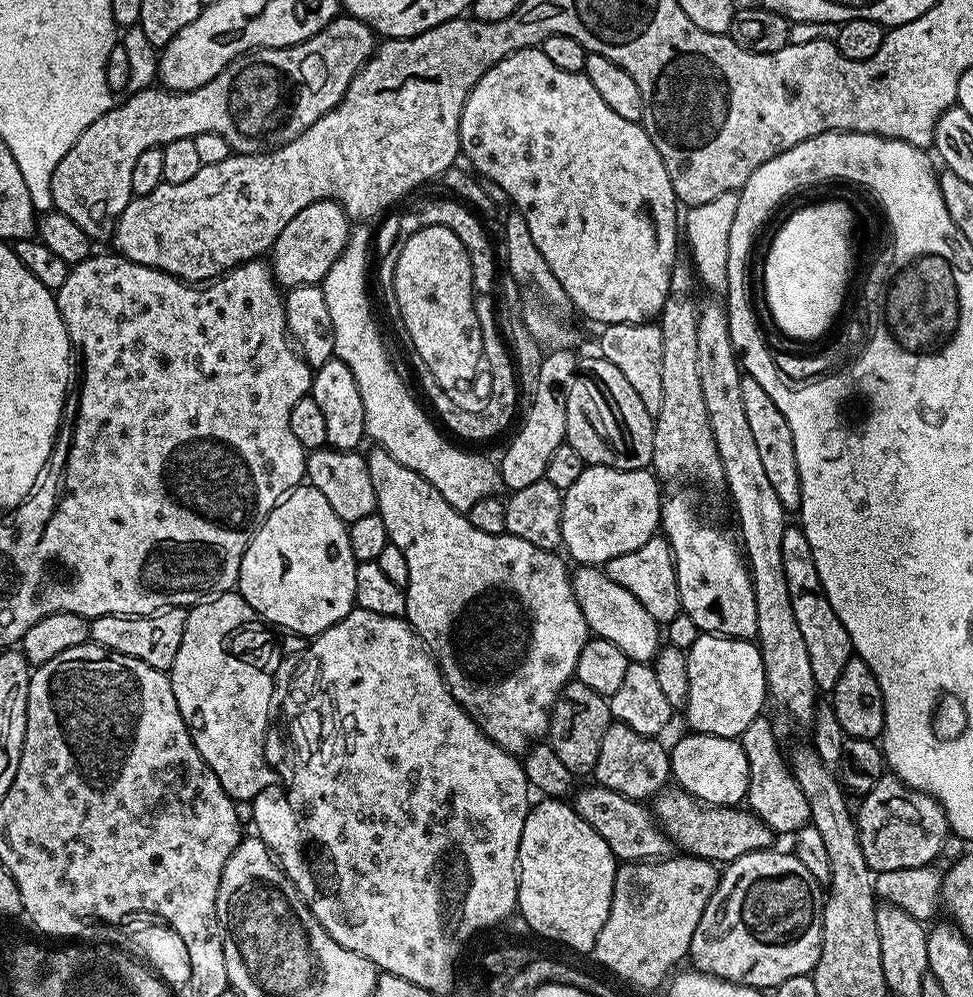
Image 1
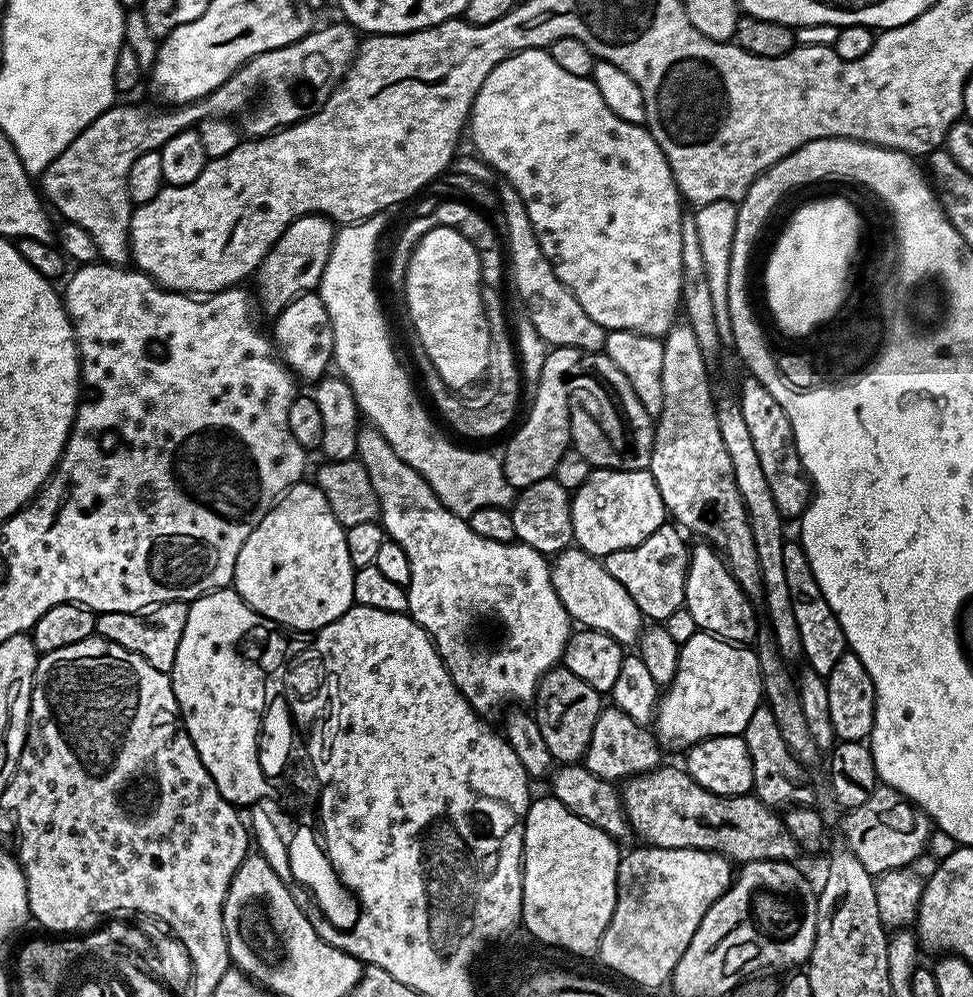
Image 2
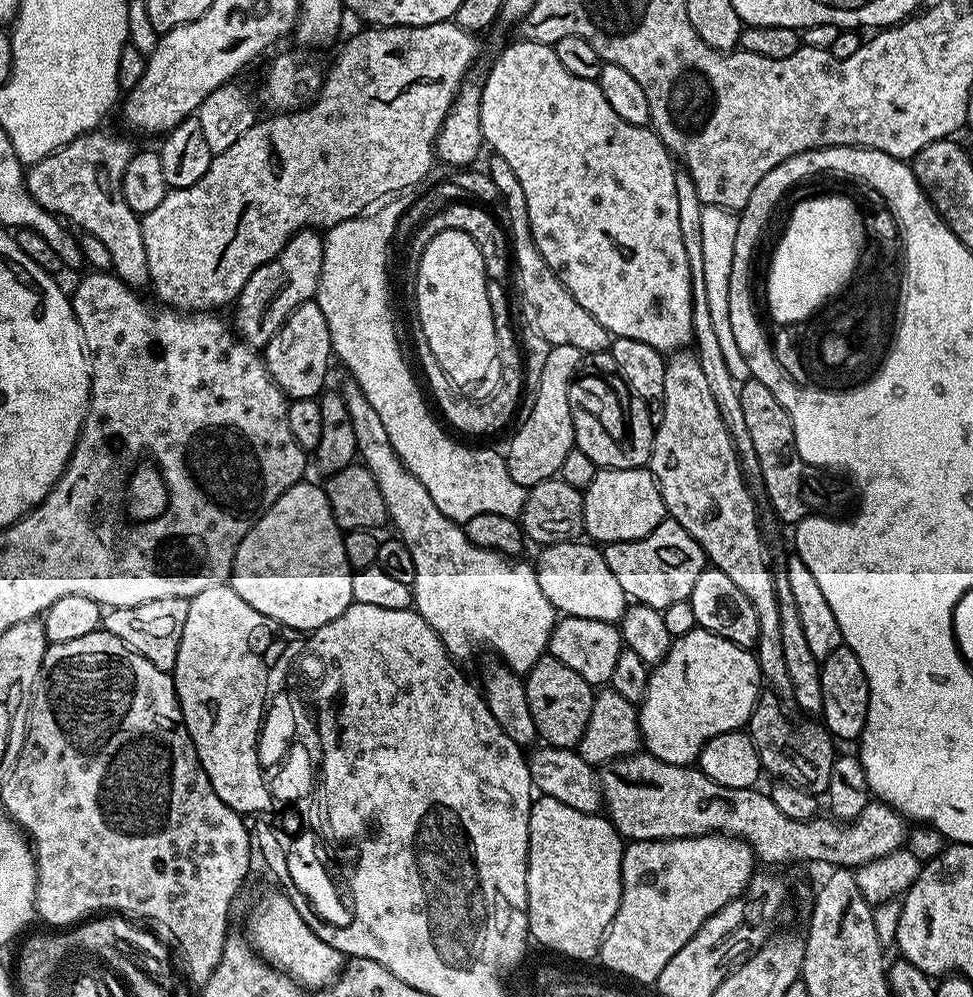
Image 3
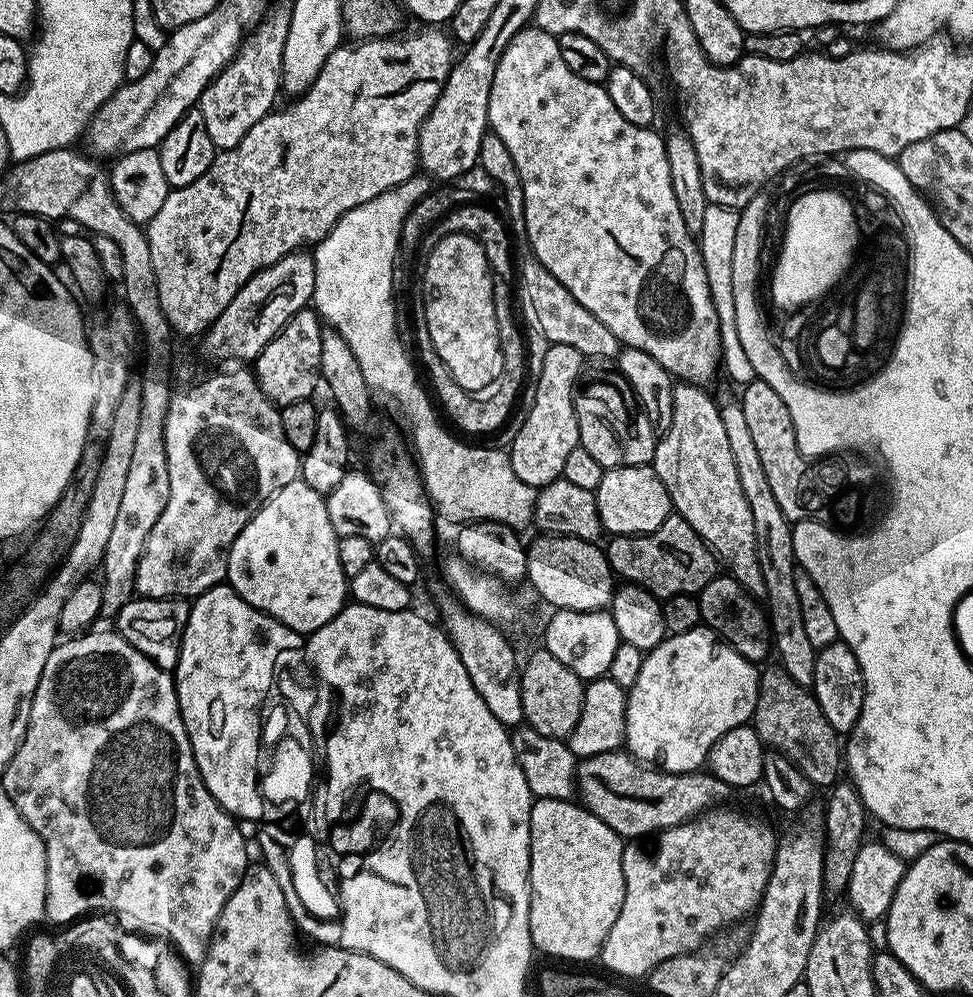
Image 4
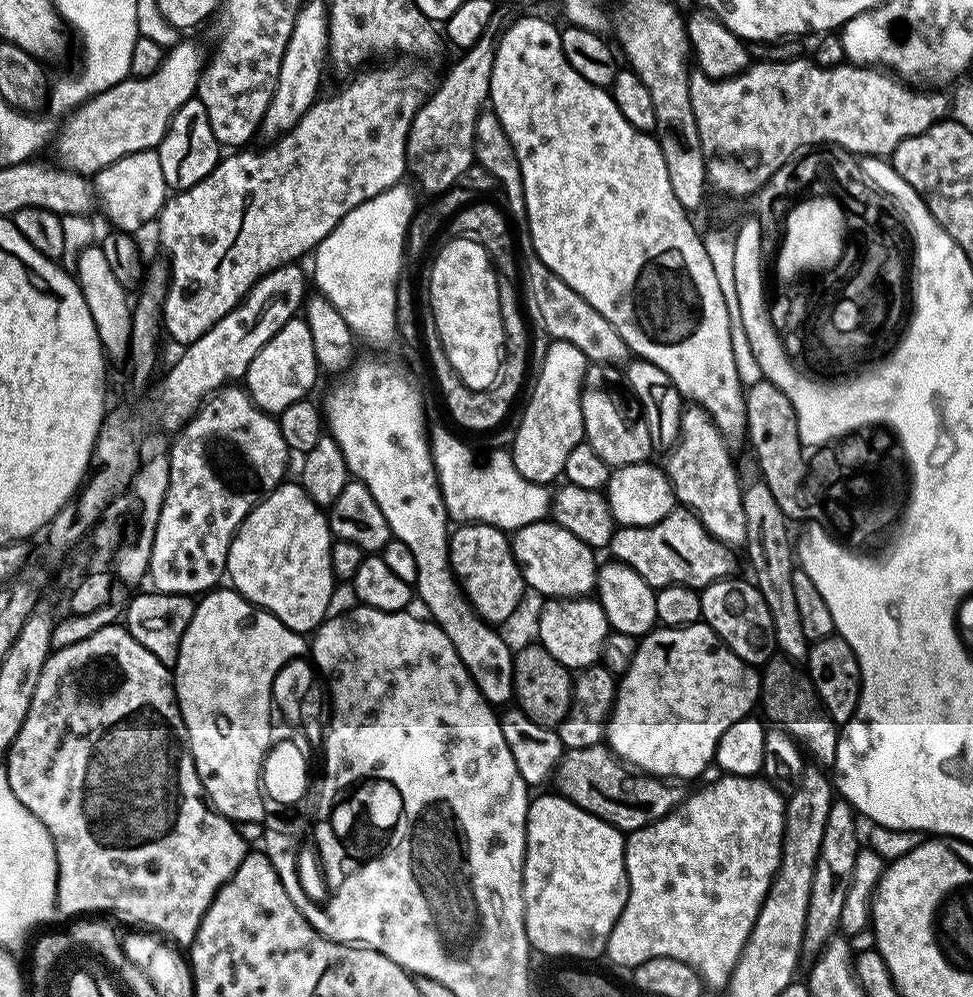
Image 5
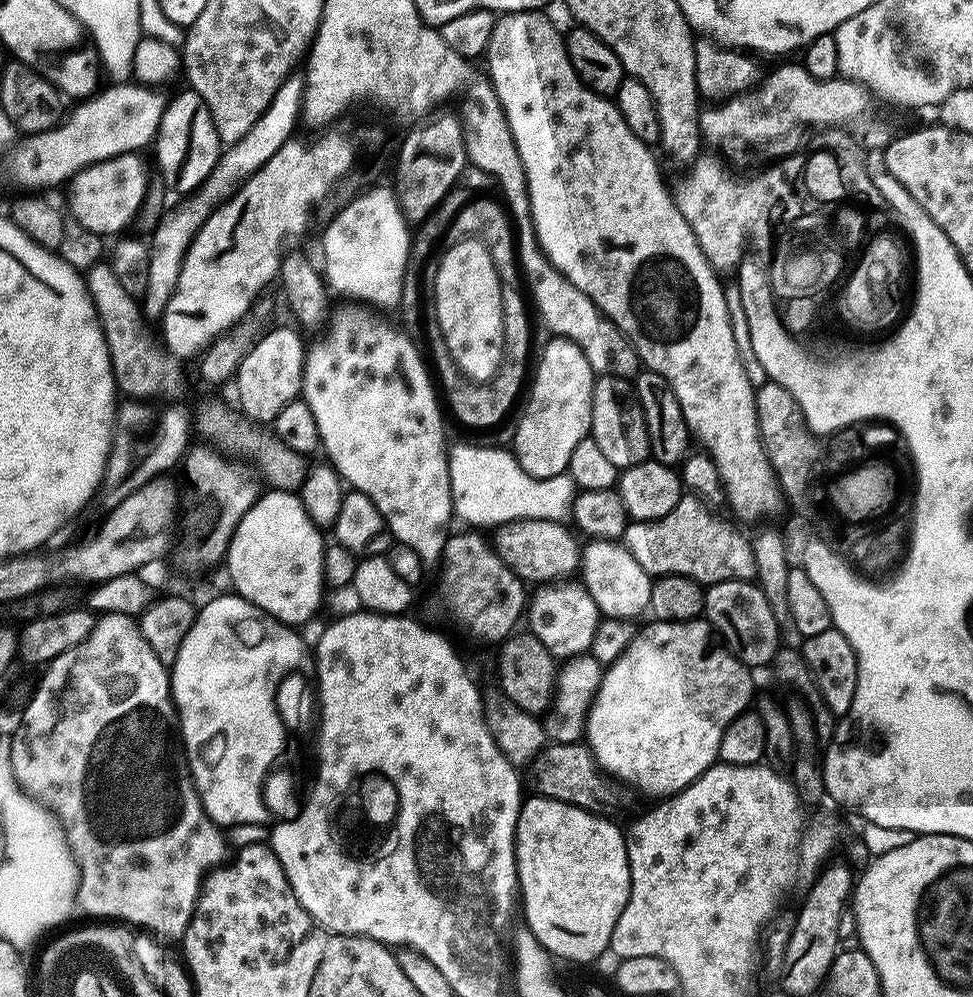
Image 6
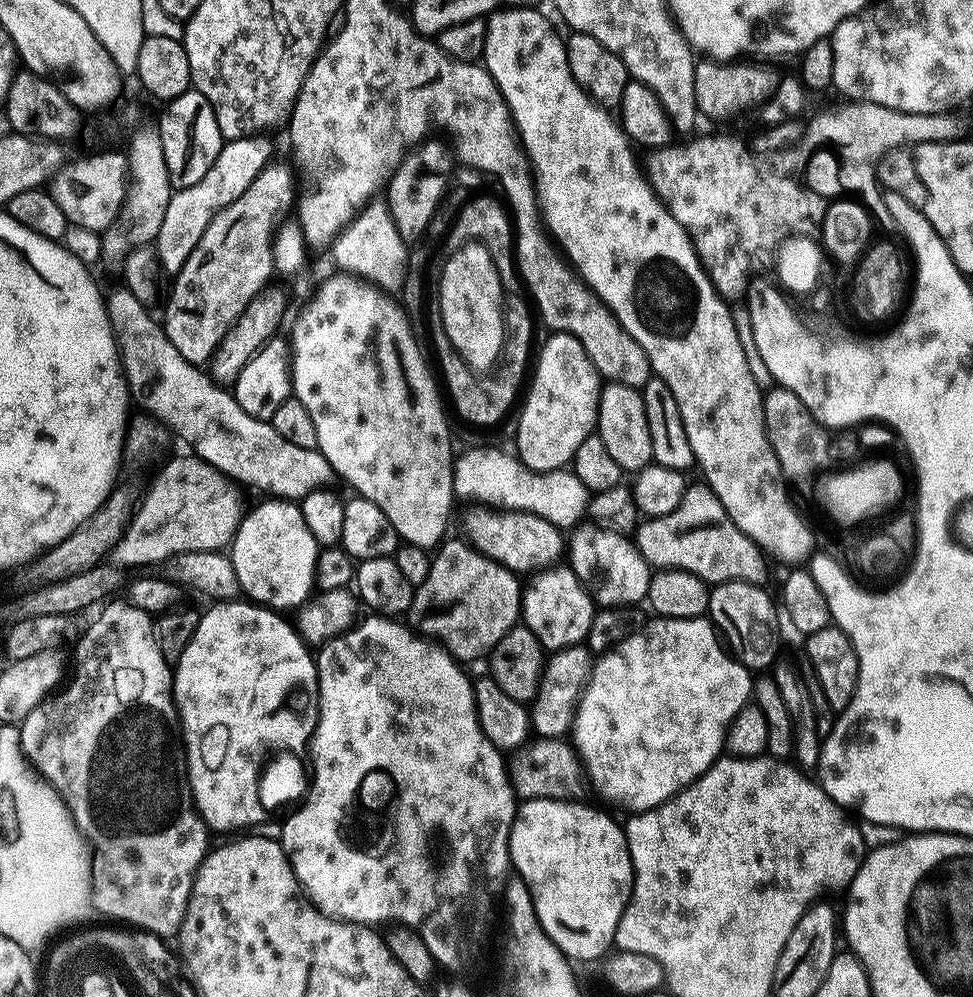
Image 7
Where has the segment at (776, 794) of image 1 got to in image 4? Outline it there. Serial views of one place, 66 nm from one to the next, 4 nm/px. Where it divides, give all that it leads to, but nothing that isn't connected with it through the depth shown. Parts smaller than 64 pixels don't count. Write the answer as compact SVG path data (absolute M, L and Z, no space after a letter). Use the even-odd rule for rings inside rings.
M773 666L760 672L756 709L750 723L764 745L773 752L781 752L817 789L827 790L841 779L841 737L826 722L816 697L798 686L784 668Z

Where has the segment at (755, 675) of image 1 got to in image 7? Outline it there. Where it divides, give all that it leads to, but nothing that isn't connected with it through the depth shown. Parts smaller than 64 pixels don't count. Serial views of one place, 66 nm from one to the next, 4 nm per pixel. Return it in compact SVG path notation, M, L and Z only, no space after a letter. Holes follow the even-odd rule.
M699 616L683 620L682 618L652 618L652 621L644 629L633 631L621 644L616 645L612 651L601 655L593 663L592 674L589 677L587 687L584 688L580 703L576 708L576 718L570 729L574 747L580 753L584 761L587 779L605 796L616 804L621 804L632 814L648 812L651 808L657 808L662 802L671 800L676 793L687 788L693 780L697 780L710 765L718 759L724 748L724 736L728 733L730 722L749 703L754 692L754 676L745 668L731 651L722 643L711 619Z

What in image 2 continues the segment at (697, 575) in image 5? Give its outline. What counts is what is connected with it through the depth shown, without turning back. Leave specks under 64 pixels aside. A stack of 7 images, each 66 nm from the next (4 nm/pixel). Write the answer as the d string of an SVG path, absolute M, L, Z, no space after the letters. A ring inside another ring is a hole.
M666 522L654 530L646 542L638 542L638 546L630 546L626 550L614 550L614 554L603 557L606 570L610 570L610 575L626 589L626 594L634 598L640 615L649 621L663 622L674 614L674 610L684 607L690 544L680 535L679 527Z

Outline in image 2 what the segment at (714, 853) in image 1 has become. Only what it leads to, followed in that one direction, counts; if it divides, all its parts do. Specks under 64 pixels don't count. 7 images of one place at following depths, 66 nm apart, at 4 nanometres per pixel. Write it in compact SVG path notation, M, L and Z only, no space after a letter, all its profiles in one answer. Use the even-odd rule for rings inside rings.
M661 766L633 776L622 784L624 812L633 833L653 848L693 848L717 852L741 865L751 860L795 861L796 839L786 830L783 815L754 794L719 796L694 782L680 766Z

